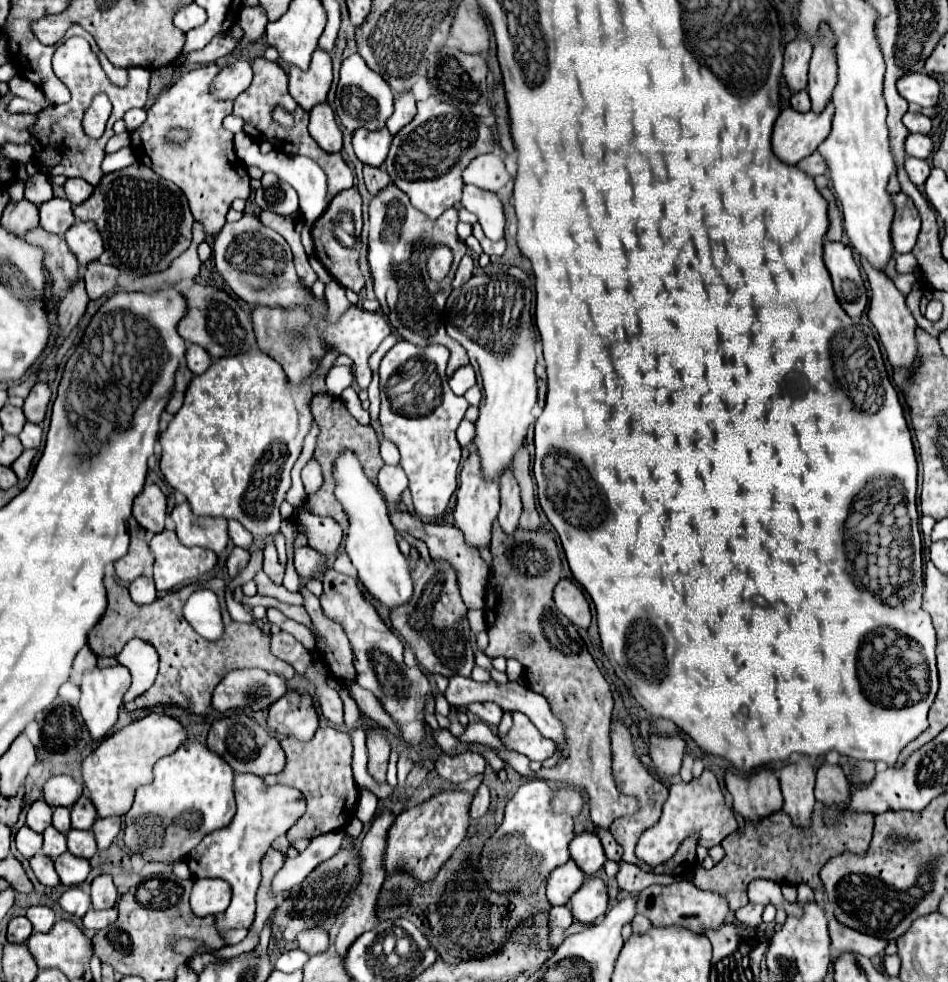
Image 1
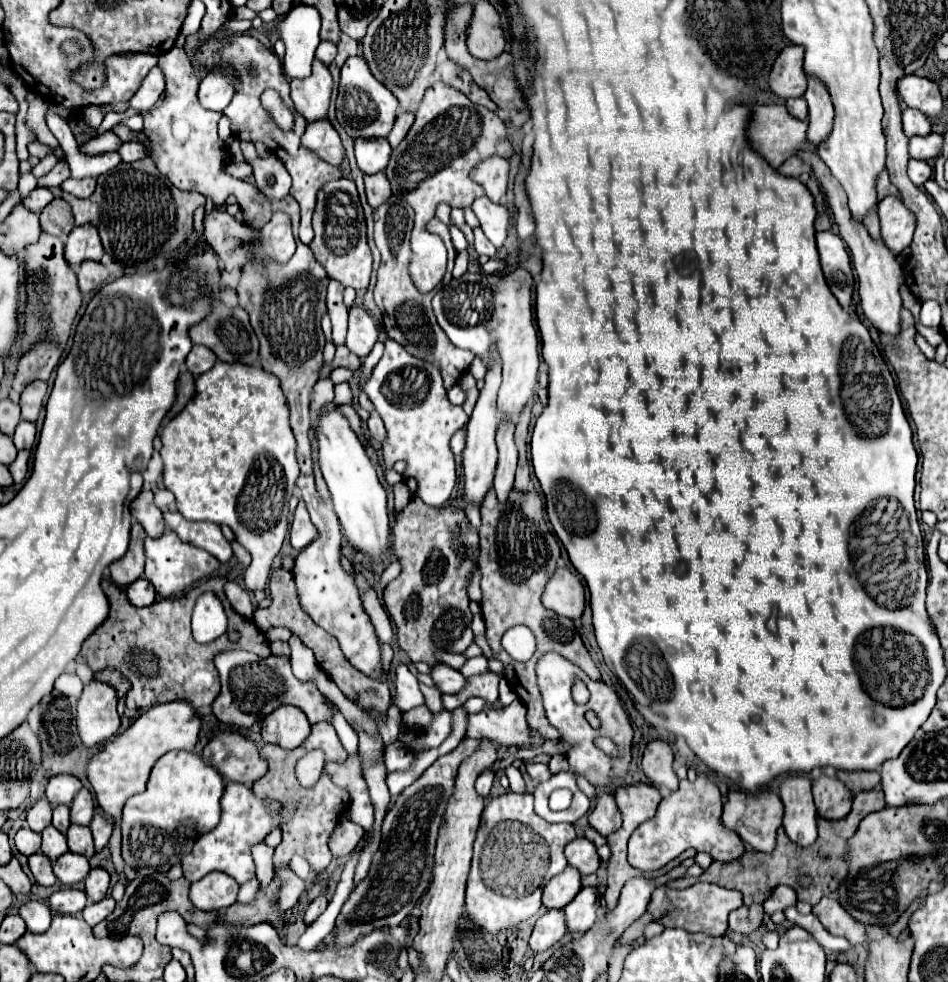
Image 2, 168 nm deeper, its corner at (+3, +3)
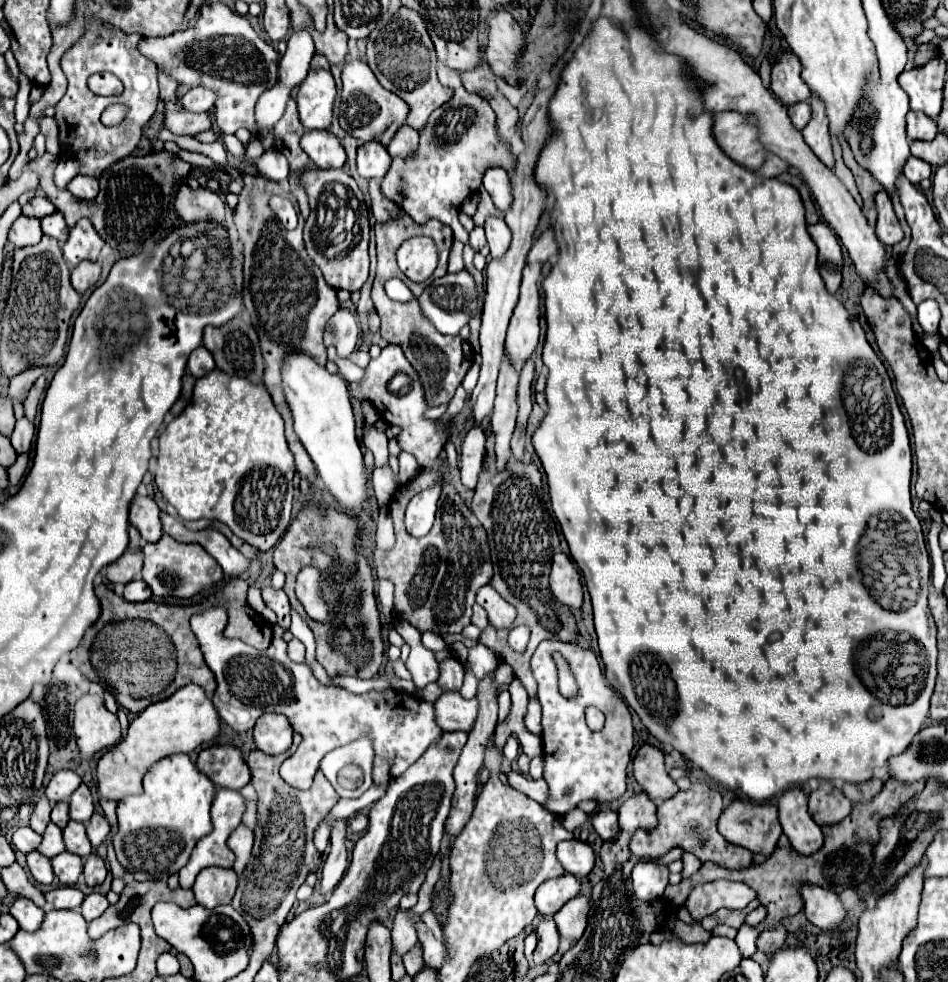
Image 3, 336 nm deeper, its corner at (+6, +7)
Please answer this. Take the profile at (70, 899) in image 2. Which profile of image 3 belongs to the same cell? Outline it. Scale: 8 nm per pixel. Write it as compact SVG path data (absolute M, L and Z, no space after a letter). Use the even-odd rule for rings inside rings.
M56 887L46 893L46 901L52 909L78 909L84 901L84 893L76 887Z

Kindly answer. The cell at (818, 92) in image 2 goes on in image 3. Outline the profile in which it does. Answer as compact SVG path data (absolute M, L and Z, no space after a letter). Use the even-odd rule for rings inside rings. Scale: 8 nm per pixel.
M812 93L812 97L808 99L810 107L812 107L812 119L810 123L802 129L804 141L808 143L808 147L816 153L816 157L826 165L826 167L834 167L834 157L832 157L832 145L830 145L830 135L828 135L828 117L826 117L826 105L824 101Z

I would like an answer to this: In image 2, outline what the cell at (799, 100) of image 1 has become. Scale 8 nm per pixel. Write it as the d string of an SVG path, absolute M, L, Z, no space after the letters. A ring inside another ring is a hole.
M799 97L799 99L787 99L787 101L785 101L785 107L787 107L787 111L789 111L793 117L797 117L797 119L807 119L807 103L805 103L803 97Z

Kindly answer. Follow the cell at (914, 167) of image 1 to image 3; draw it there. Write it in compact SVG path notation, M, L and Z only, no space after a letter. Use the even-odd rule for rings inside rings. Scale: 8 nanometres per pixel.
M908 157L906 165L904 165L904 175L906 175L906 179L910 183L918 185L922 179L928 179L930 173L932 173L930 163L926 163L926 161L918 159L918 157Z

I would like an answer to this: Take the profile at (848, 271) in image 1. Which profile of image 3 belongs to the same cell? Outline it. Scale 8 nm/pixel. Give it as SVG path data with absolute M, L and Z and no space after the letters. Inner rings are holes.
M820 221L816 225L808 227L808 233L812 235L814 243L818 245L818 269L826 283L826 289L836 295L842 283L842 249L838 243L838 237L832 233L828 223Z

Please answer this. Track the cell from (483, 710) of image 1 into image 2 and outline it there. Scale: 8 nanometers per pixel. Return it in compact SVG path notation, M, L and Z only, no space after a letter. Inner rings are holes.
M487 671L481 675L467 677L467 684L463 689L454 695L442 694L443 706L448 711L453 711L462 706L470 697L483 697L489 705L497 701L497 685L501 681L501 675Z

